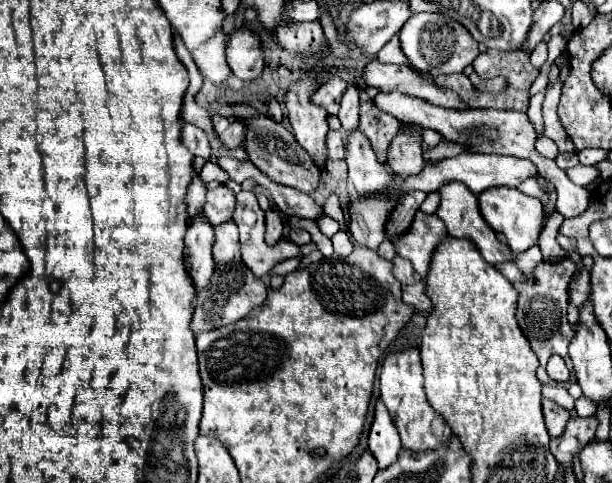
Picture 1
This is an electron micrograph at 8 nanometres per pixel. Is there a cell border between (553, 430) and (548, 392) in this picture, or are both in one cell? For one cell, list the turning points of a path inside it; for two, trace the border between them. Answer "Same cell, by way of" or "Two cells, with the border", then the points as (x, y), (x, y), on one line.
Two cells, with the border (543, 399), (548, 398), (548, 400), (553, 400), (562, 408), (565, 408), (566, 410), (570, 411)

